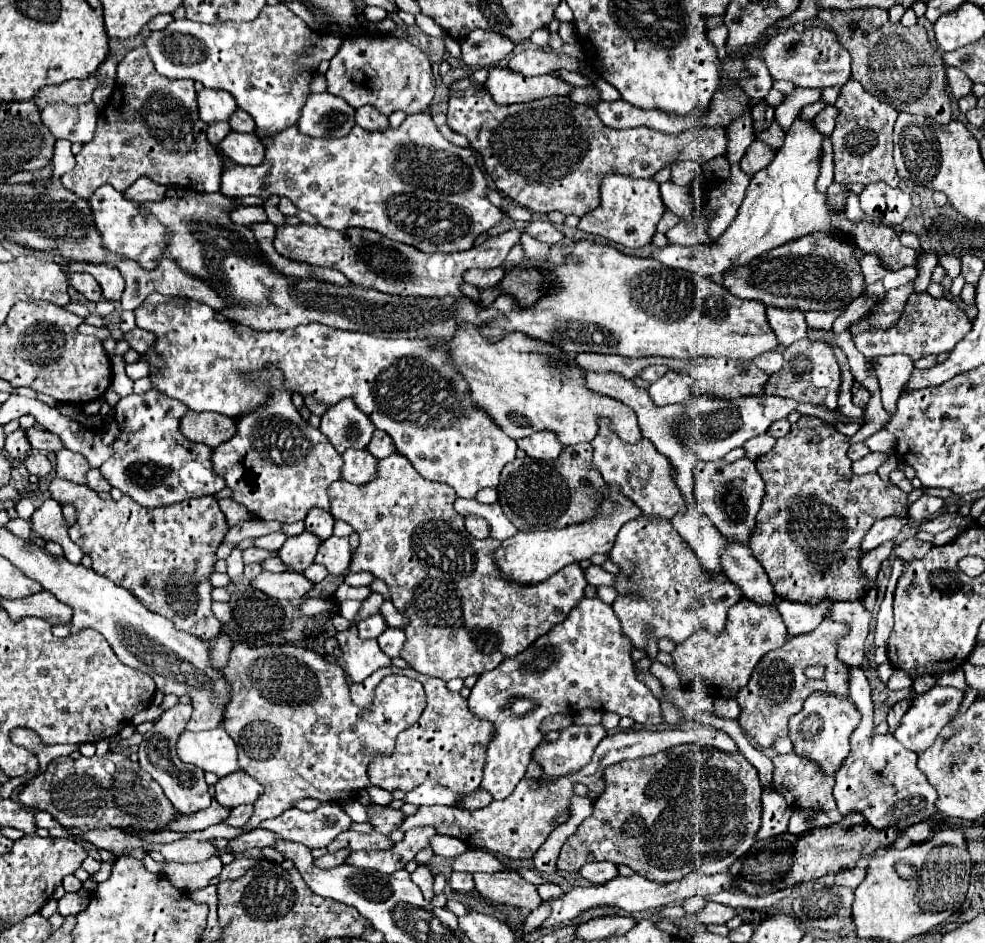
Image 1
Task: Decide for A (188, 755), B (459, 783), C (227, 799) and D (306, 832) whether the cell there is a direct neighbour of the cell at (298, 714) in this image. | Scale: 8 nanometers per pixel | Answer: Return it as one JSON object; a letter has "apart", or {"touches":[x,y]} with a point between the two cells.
{"A":{"touches":[234,744]},"B":{"touches":[372,707]},"C":{"touches":[258,782]},"D":{"touches":[275,816]}}

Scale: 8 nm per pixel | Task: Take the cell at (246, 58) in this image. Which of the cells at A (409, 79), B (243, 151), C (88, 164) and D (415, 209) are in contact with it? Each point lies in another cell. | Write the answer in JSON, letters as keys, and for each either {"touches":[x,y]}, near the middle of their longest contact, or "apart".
{"A":{"touches":[338,49]},"B":{"touches":[259,138]},"C":{"touches":[163,74]},"D":{"touches":[279,132]}}

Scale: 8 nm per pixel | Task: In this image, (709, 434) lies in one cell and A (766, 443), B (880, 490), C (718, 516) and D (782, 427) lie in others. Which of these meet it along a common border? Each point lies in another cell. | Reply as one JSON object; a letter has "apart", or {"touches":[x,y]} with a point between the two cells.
{"A":{"touches":[753,437]},"B":{"touches":[827,422]},"C":{"touches":[711,460]},"D":{"touches":[773,422]}}

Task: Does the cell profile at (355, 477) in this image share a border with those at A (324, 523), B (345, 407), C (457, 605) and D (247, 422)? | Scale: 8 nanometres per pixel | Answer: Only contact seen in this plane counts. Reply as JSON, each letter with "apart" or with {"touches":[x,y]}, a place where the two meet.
{"A":"apart","B":{"touches":[354,448]},"C":{"touches":[363,482]},"D":{"touches":[341,466]}}

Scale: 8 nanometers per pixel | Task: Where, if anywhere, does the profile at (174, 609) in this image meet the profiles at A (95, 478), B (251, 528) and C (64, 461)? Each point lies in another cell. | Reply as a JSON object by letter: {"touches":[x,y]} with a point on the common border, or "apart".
{"A":{"touches":[90,488]},"B":{"touches":[220,543]},"C":{"touches":[70,480]}}

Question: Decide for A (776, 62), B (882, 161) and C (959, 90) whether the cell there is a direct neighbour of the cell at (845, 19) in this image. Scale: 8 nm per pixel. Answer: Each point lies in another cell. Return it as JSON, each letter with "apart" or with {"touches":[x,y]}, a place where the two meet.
{"A":{"touches":[841,45]},"B":{"touches":[870,93]},"C":{"touches":[945,80]}}

